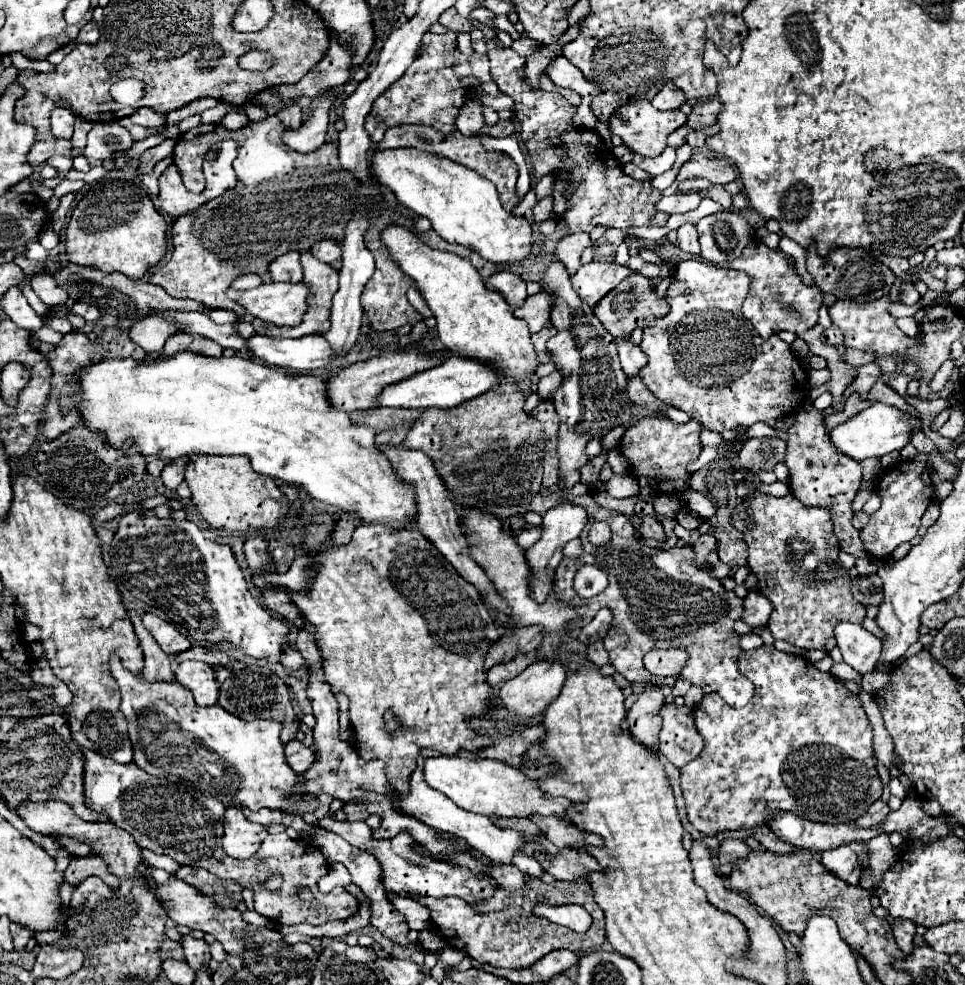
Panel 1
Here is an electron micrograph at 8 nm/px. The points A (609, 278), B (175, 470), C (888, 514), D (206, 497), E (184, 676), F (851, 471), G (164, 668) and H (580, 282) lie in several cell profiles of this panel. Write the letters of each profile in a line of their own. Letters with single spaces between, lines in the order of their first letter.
A H
B
C
D
E
F
G

